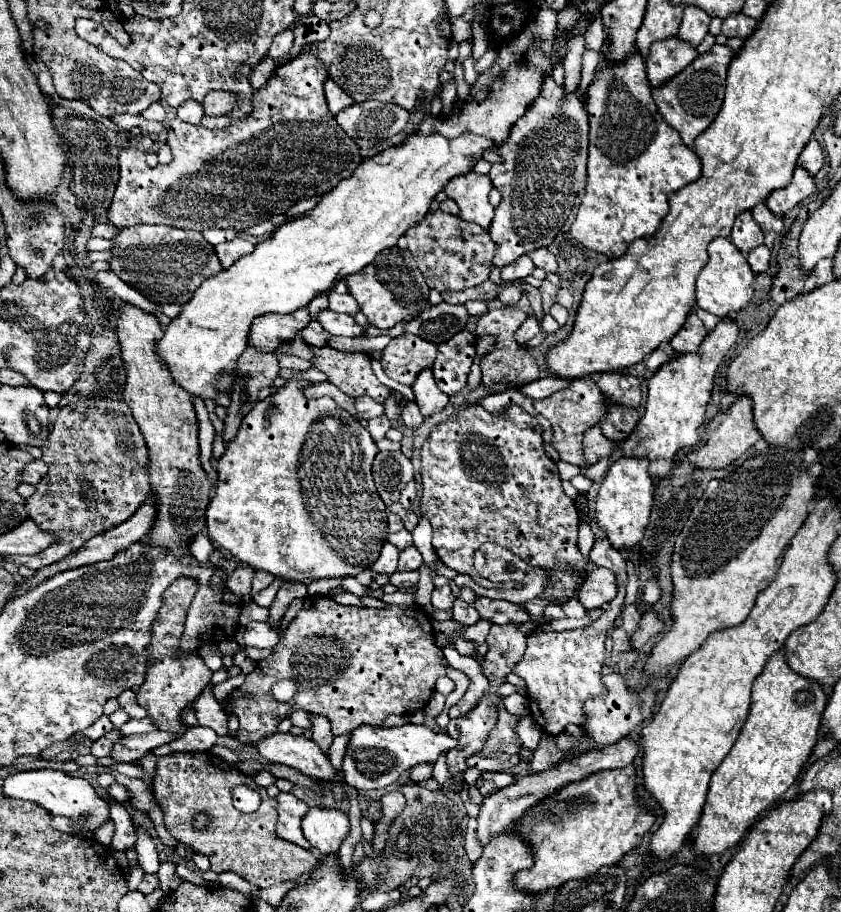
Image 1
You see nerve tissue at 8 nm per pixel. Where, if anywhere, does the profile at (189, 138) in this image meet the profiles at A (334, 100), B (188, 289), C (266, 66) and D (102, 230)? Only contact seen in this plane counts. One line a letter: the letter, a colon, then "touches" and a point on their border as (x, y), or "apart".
A: touches (326, 99)
B: touches (162, 224)
C: touches (267, 80)
D: touches (113, 225)

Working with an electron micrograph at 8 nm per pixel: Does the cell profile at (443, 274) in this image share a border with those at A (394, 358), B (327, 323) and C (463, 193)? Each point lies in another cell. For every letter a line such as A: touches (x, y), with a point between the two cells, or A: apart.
A: apart
B: apart
C: touches (472, 222)

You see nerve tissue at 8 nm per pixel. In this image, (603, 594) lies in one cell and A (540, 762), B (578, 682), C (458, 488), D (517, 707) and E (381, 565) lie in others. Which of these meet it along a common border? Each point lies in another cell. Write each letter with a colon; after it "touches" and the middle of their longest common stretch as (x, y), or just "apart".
A: apart
B: touches (615, 580)
C: touches (582, 581)
D: apart
E: apart

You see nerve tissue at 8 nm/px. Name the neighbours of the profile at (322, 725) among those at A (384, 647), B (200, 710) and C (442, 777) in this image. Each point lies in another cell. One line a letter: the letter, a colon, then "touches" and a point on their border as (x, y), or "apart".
A: touches (326, 718)
B: apart
C: apart

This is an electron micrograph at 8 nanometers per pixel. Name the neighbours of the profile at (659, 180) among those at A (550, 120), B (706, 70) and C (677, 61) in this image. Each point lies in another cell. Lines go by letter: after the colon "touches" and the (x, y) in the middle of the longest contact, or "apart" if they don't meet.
A: touches (588, 142)
B: touches (666, 123)
C: touches (646, 72)

